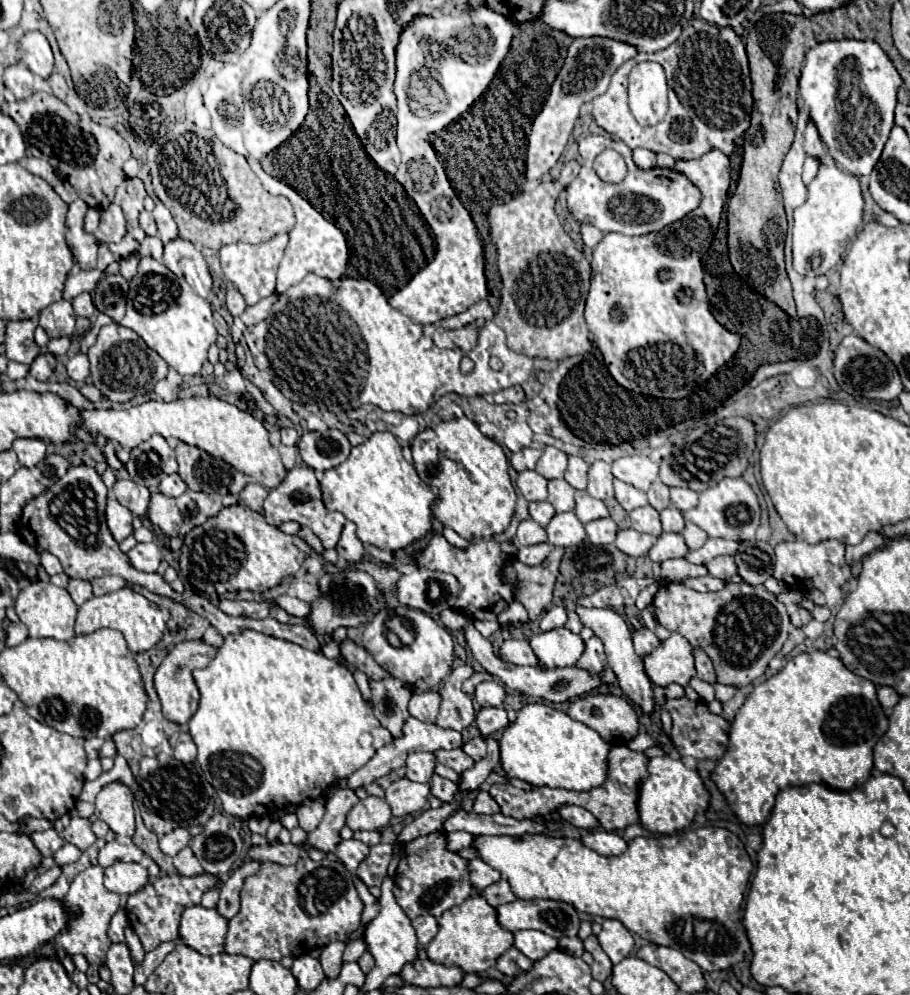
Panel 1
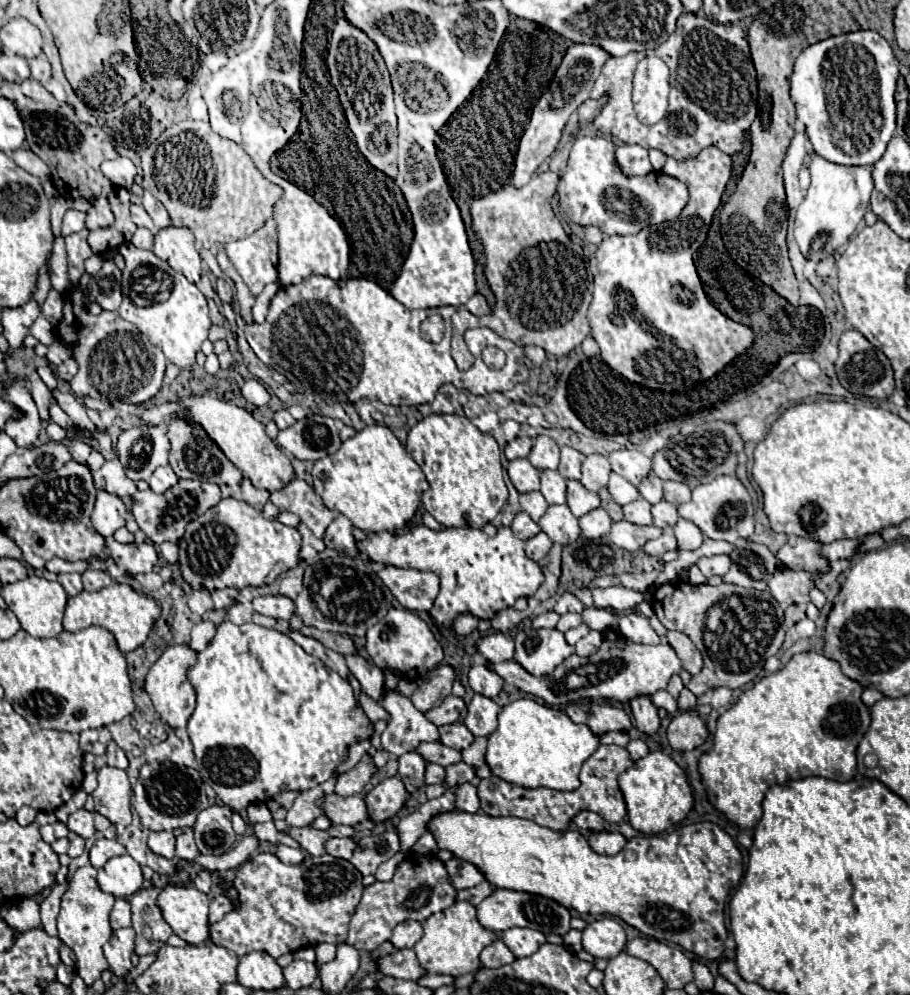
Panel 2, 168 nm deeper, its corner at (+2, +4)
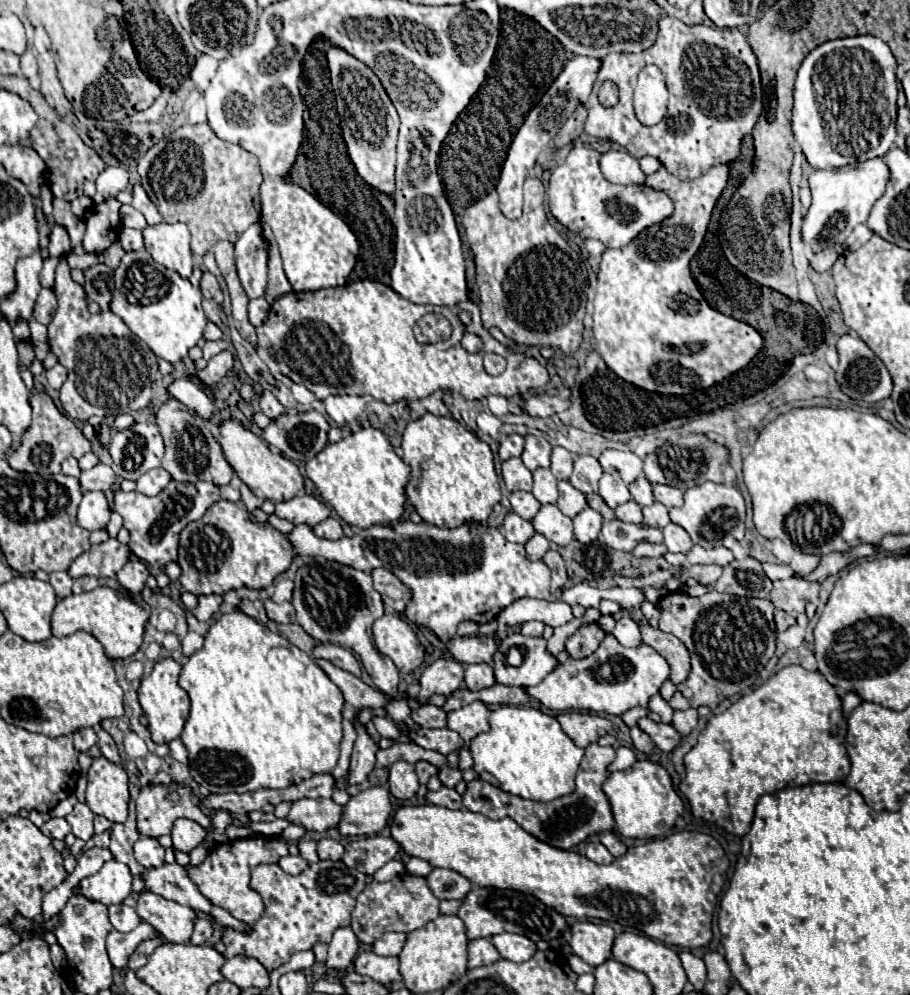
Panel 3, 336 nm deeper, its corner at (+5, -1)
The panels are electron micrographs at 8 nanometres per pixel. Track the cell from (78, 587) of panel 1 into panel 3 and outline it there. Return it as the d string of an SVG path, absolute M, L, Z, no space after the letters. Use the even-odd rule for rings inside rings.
M61 571L61 573L51 573L49 577L51 577L51 579L49 579L49 583L53 585L55 595L57 595L59 599L63 599L63 597L69 597L69 595L71 595L73 579L71 579L65 571Z

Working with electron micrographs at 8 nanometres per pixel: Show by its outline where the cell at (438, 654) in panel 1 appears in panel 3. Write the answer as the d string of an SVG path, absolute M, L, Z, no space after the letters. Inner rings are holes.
M385 613L373 623L373 637L377 649L387 655L399 671L413 671L423 663L423 647L413 629L397 613Z

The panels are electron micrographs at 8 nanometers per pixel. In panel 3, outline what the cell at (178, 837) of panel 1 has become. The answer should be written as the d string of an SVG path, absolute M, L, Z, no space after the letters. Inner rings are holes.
M139 837L137 843L133 845L133 849L135 849L135 859L137 859L143 867L159 867L159 865L163 865L165 849L159 845L157 839Z

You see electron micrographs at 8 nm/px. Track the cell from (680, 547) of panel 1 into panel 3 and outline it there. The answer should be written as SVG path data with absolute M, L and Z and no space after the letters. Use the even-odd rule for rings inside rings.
M639 543L633 549L635 557L661 557L665 553L667 553L667 547L665 545L655 545L655 543Z

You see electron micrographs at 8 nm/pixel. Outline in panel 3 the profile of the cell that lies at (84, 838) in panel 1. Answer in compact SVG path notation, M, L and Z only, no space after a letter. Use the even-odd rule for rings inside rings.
M77 803L65 819L73 827L75 837L83 841L89 841L93 837L93 813L85 803Z

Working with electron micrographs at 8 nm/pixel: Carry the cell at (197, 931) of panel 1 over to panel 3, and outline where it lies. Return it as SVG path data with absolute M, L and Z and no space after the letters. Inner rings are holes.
M143 891L137 899L135 911L143 921L153 925L163 937L167 937L167 941L189 943L193 923L197 919L191 907L183 907L175 901L163 899L157 893Z

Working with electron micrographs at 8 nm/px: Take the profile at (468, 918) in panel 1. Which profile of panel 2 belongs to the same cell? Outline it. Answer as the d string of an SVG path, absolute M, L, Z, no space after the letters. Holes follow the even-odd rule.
M454 902L450 908L432 914L424 922L424 936L414 946L418 962L430 974L450 974L462 976L468 972L480 970L480 952L490 946L498 936L492 930L486 930L476 918L476 906L470 902Z

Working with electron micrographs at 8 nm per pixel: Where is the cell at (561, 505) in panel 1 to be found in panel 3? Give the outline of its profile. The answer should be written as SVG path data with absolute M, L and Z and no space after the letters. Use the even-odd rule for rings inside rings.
M535 469L533 471L533 491L535 499L543 505L557 503L557 479L549 469Z

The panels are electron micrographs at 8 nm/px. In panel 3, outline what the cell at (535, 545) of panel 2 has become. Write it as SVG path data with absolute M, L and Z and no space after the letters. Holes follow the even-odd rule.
M535 533L527 543L525 543L525 549L527 549L527 557L531 561L537 561L537 559L543 559L543 555L551 549L551 543L541 535L541 533Z

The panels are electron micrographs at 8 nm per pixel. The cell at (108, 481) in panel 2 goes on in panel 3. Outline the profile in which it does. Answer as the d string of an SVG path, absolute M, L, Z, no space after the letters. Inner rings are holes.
M97 463L95 467L81 471L79 483L81 483L81 491L107 491L115 483L115 473L111 471L109 465Z

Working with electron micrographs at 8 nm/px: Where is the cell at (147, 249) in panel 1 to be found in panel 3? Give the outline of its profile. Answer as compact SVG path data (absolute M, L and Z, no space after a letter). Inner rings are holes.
M123 227L119 233L119 243L123 245L125 251L137 251L137 249L143 249L143 235L137 229Z

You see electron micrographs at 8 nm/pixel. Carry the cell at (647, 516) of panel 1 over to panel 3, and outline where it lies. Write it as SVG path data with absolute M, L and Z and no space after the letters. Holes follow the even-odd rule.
M627 501L627 503L623 503L623 505L619 505L617 509L615 509L615 515L617 515L617 519L621 519L621 521L627 521L627 523L641 523L641 507L635 503L635 501Z

